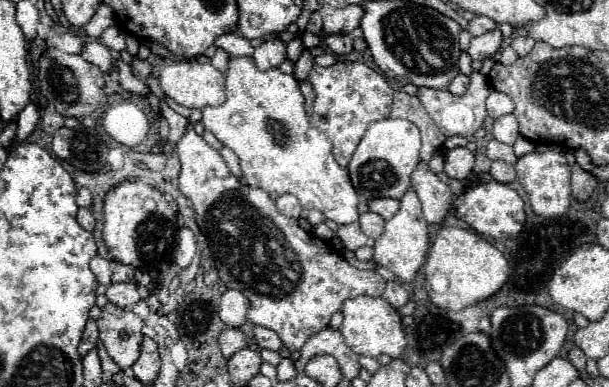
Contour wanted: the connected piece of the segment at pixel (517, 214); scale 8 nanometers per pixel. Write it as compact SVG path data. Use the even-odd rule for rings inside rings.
M480 183L474 185L470 189L466 189L464 193L456 195L452 199L452 211L456 219L462 219L464 223L470 225L470 229L474 229L480 235L488 235L500 241L506 239L514 239L522 233L522 227L526 225L526 211L524 211L524 201L518 195L518 191L514 191L510 185L504 183Z

